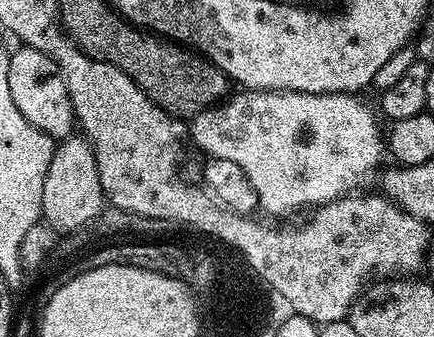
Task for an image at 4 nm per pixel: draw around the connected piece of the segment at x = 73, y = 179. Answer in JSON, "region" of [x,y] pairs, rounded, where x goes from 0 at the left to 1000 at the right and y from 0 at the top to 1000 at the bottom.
{"region":[[[164,404],[131,424],[101,528],[97,647],[108,671],[136,688],[180,682],[205,671],[240,620],[240,579],[217,442],[196,404]]]}

